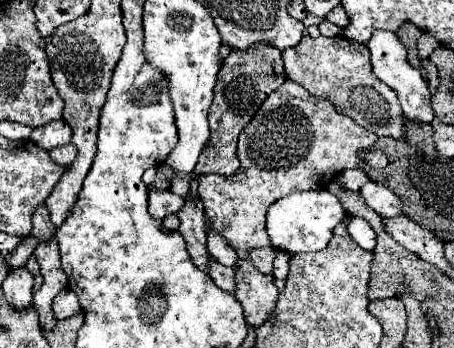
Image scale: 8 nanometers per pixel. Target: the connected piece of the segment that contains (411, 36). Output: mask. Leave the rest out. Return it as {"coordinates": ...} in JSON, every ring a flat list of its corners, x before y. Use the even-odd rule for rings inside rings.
{"coordinates":[[403,25,399,29,399,41,405,45,407,49,407,61,421,71,421,75,425,75,425,71,421,69,421,63,419,63,419,57,417,57,417,39,421,35,421,29,417,29,415,25]]}

